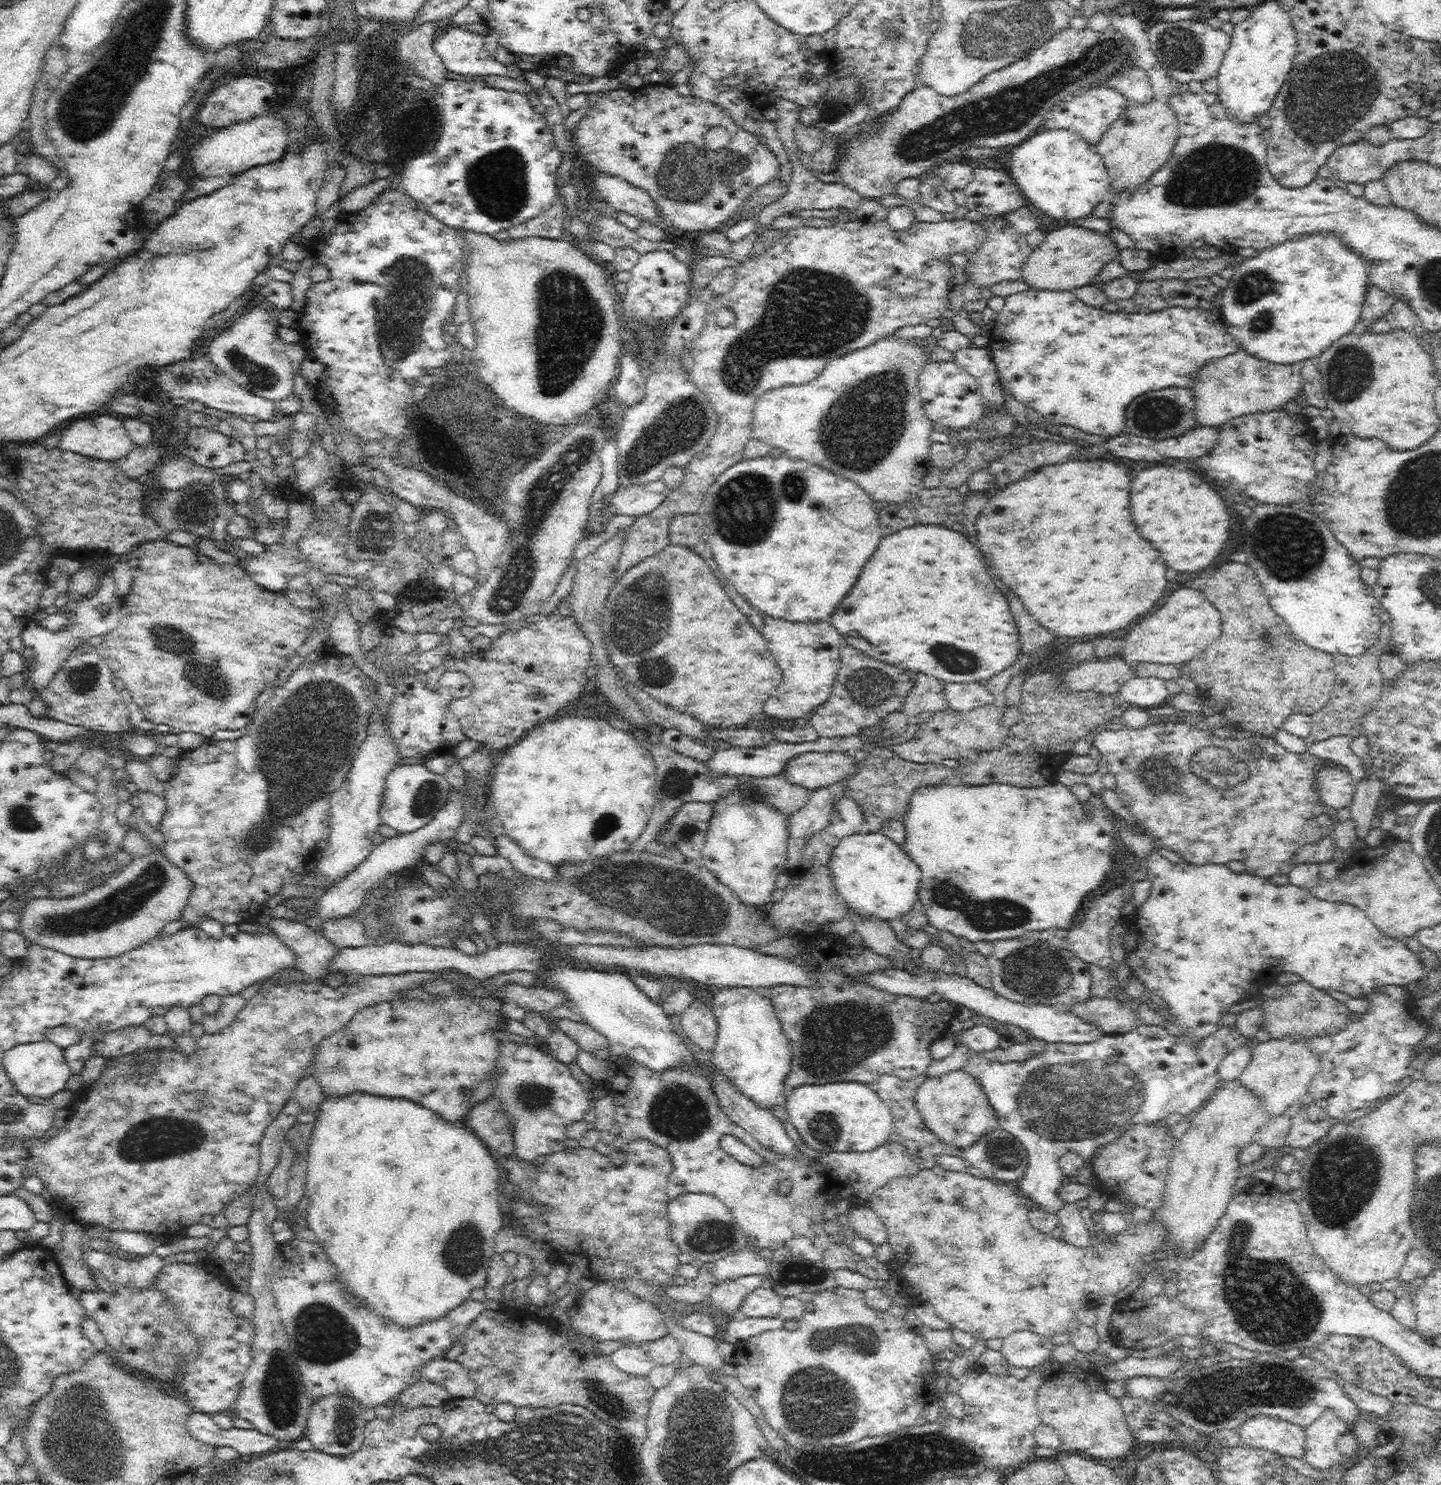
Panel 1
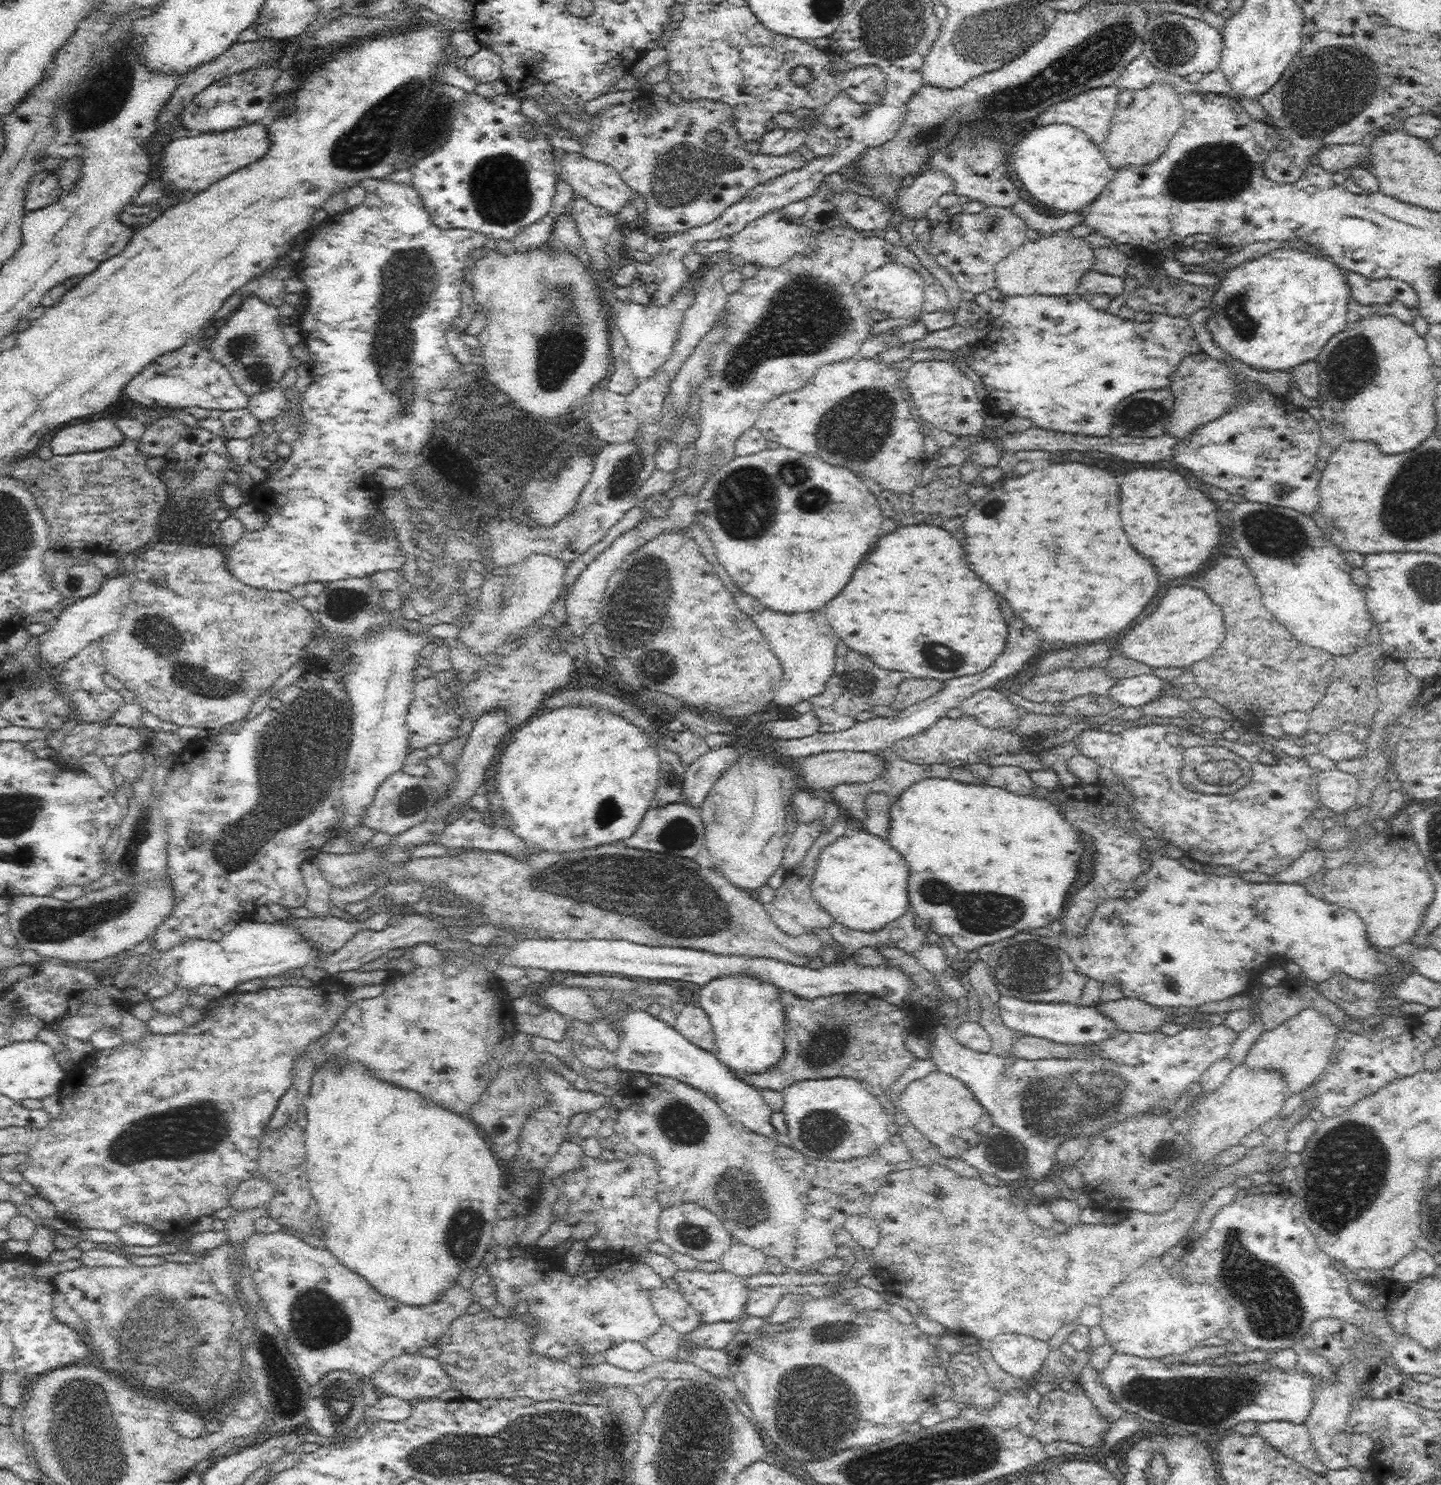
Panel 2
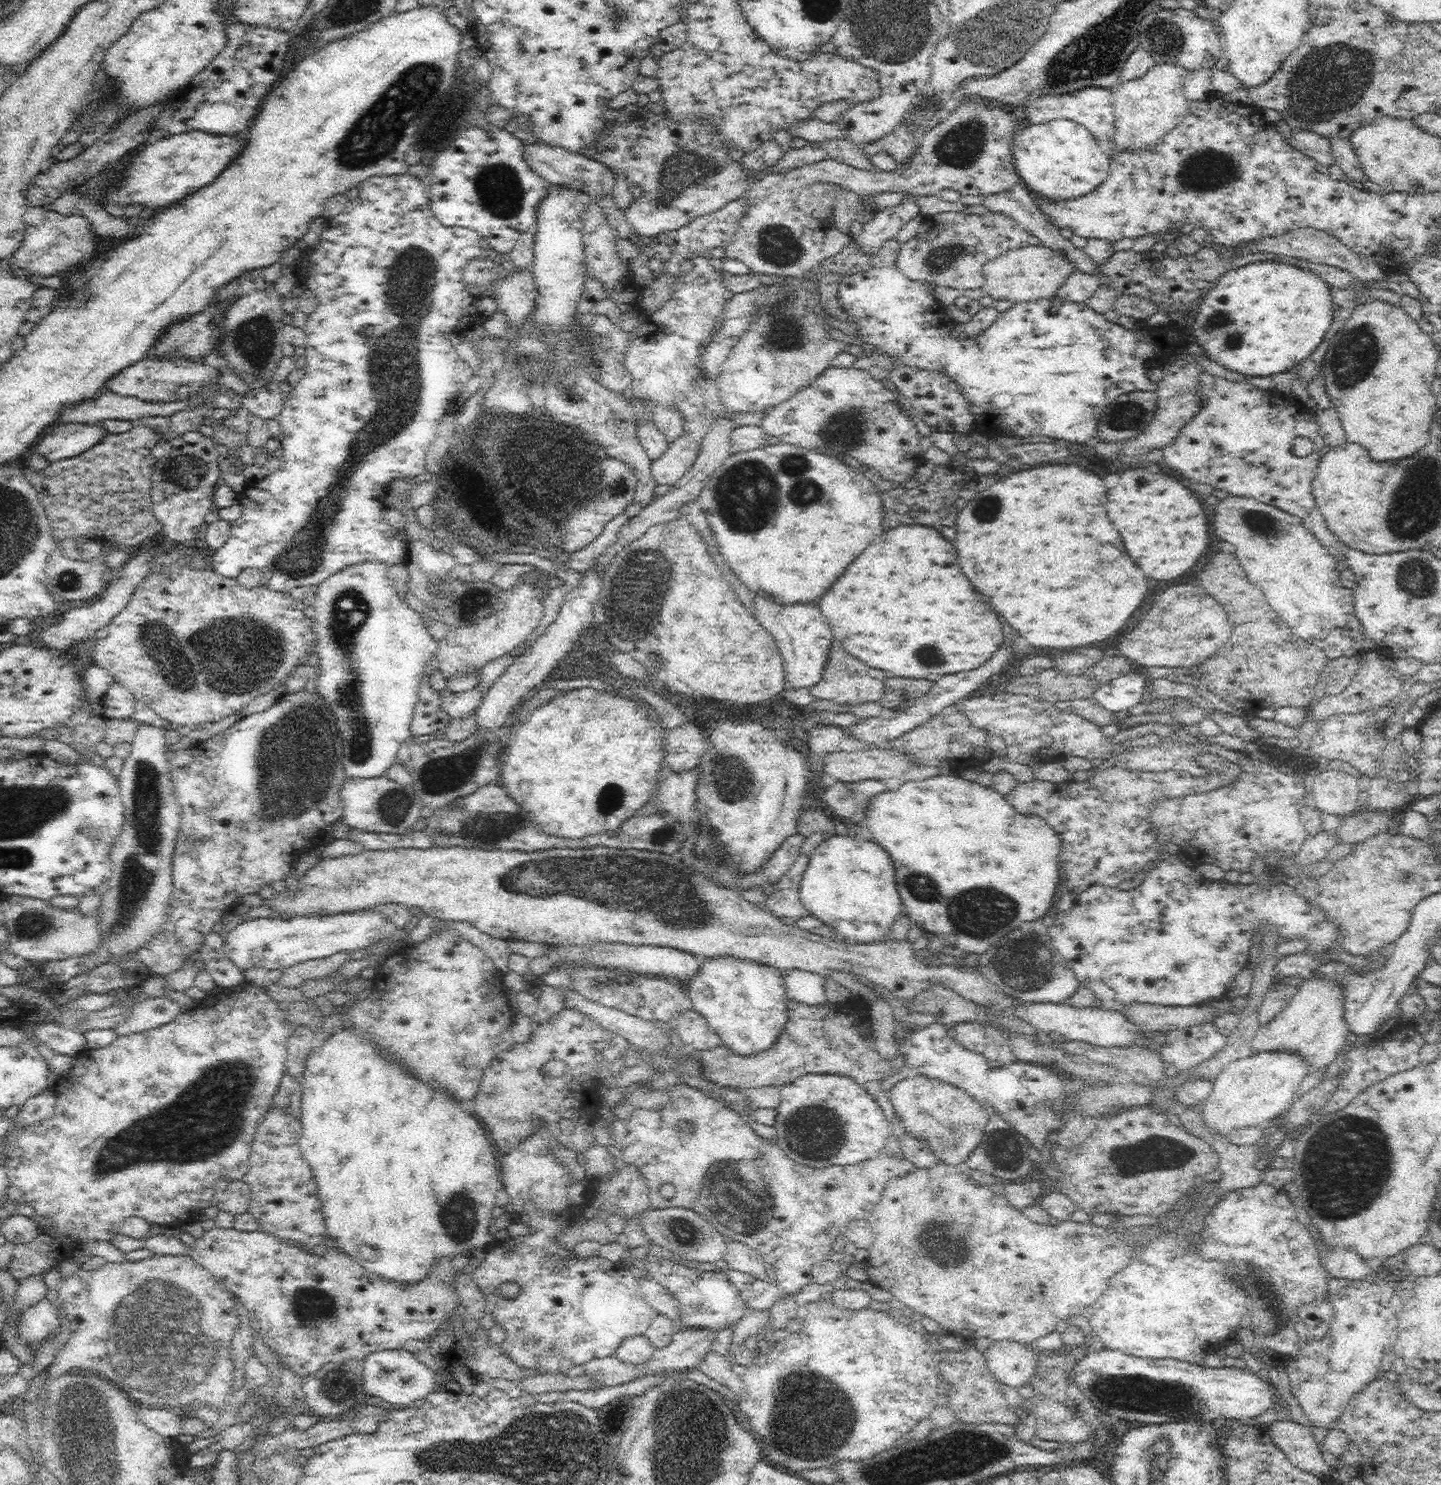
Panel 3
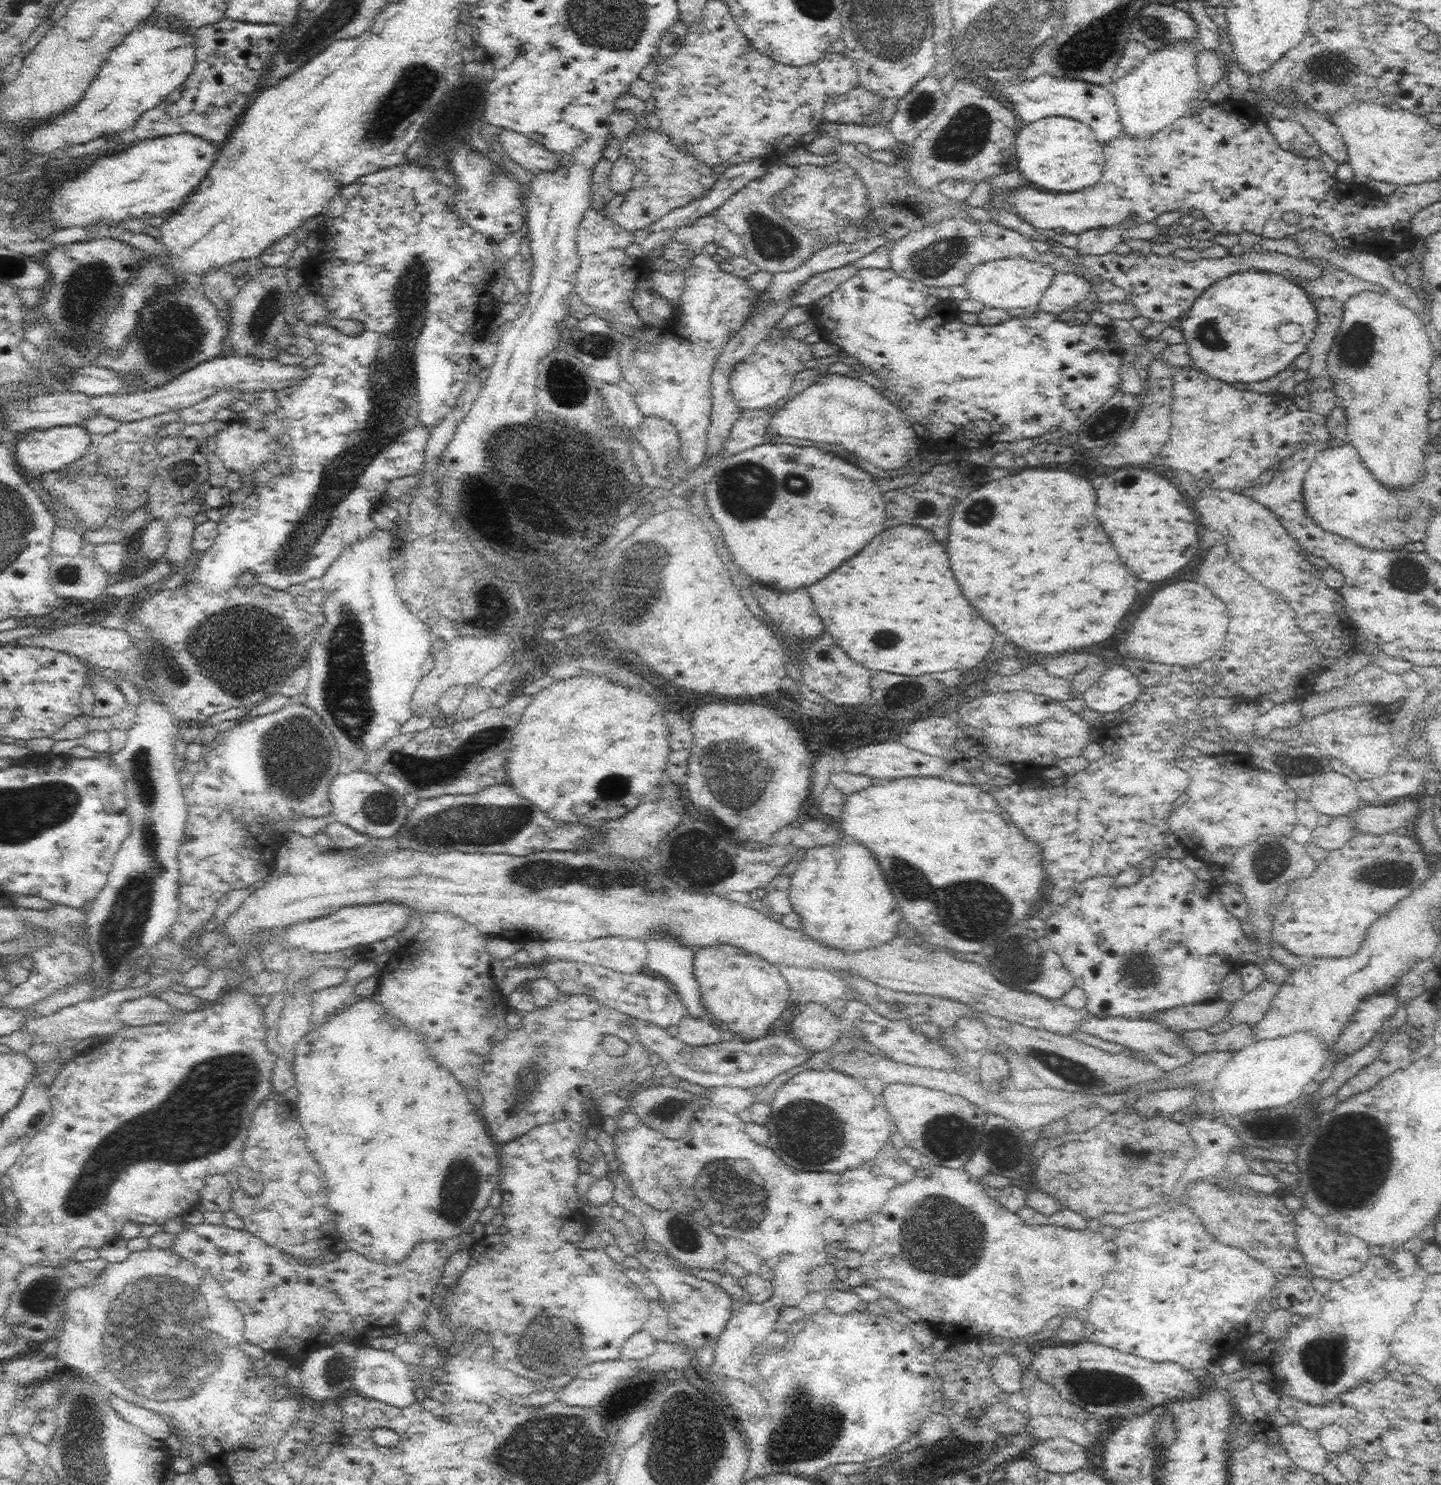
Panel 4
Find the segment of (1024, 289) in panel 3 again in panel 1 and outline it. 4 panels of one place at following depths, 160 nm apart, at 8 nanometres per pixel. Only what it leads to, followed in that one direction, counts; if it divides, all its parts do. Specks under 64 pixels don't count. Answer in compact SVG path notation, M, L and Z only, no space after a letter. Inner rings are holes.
M1070 224L1070 226L1061 227L1058 230L1052 230L1052 232L1045 232L1044 240L1036 248L1030 248L1028 254L1024 256L1024 262L1020 262L1020 266L1017 267L1017 279L1024 280L1031 289L1056 292L1073 291L1090 285L1090 282L1100 272L1102 265L1112 260L1112 256L1117 252L1119 250L1105 235L1088 228Z

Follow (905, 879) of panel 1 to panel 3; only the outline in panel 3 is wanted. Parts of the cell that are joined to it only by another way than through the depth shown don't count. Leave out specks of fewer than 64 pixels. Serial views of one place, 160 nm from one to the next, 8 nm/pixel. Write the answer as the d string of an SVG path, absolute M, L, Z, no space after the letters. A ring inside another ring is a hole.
M832 834L811 851L808 864L800 878L797 894L801 906L815 920L823 923L828 935L846 943L870 945L890 939L896 918L903 914L894 876L892 876L892 862L888 862L888 854L884 854L884 850L874 842L854 840L854 837L846 835Z

